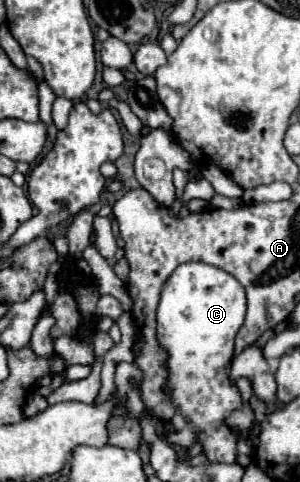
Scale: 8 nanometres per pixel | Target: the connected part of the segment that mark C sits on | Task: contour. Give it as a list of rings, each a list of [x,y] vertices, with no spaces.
[[[186,262],[174,270],[174,274],[164,282],[160,304],[156,310],[156,338],[158,344],[166,350],[166,384],[162,390],[172,398],[176,412],[196,430],[198,444],[204,448],[208,462],[238,462],[236,444],[240,434],[226,424],[226,414],[242,408],[242,396],[238,386],[230,380],[230,366],[234,358],[234,338],[244,322],[246,314],[246,294],[240,282],[226,274],[224,270],[204,264],[204,262]]]

